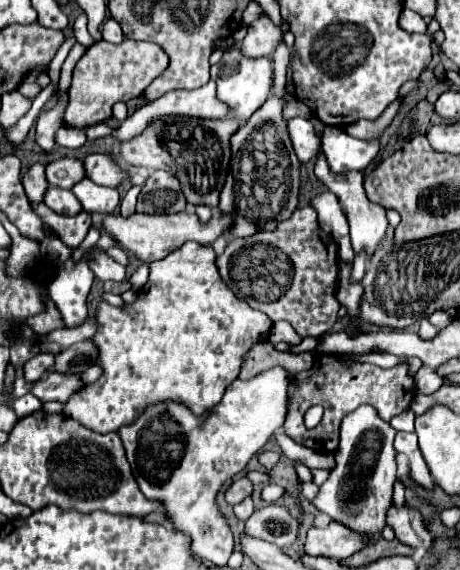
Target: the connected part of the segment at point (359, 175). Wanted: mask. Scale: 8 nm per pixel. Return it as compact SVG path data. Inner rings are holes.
M323 150L317 154L317 162L315 162L315 176L331 190L339 196L345 212L347 212L347 218L349 218L349 226L351 226L351 244L353 244L353 250L355 252L361 252L365 250L369 256L375 252L375 248L379 246L379 242L383 240L385 236L385 230L387 230L387 222L385 222L385 208L379 206L379 204L373 204L367 194L365 194L365 188L363 188L363 178L365 178L365 172L363 170L351 170L351 172L343 172L343 174L335 174L331 172L329 164L327 164L327 158L323 154Z

